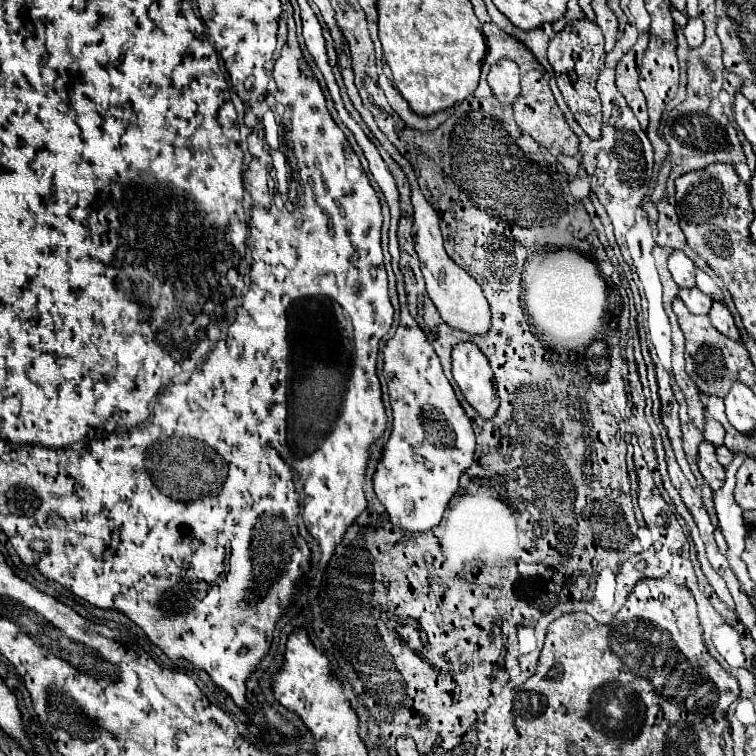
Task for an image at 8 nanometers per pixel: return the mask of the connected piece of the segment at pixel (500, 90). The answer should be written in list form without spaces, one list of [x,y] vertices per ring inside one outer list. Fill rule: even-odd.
[[[500,60],[490,68],[488,84],[502,104],[512,104],[520,96],[520,72],[512,60]]]

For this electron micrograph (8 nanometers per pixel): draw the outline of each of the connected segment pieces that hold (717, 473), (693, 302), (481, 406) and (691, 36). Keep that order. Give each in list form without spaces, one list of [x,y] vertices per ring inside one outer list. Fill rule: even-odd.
[[[708,442],[700,444],[700,460],[698,460],[698,468],[704,476],[704,480],[710,484],[712,490],[722,488],[724,478],[726,478],[726,470],[724,466],[716,460],[716,448]]]
[[[690,288],[690,290],[680,290],[678,294],[682,298],[682,302],[686,304],[686,308],[692,314],[708,314],[710,306],[712,306],[712,298],[704,292],[700,292],[698,288]]]
[[[458,342],[452,348],[452,374],[464,398],[474,406],[482,418],[492,418],[498,408],[498,394],[494,386],[488,358],[474,342]]]
[[[690,18],[688,24],[686,24],[686,28],[684,28],[684,36],[686,36],[690,48],[700,46],[702,40],[704,40],[704,22]]]

